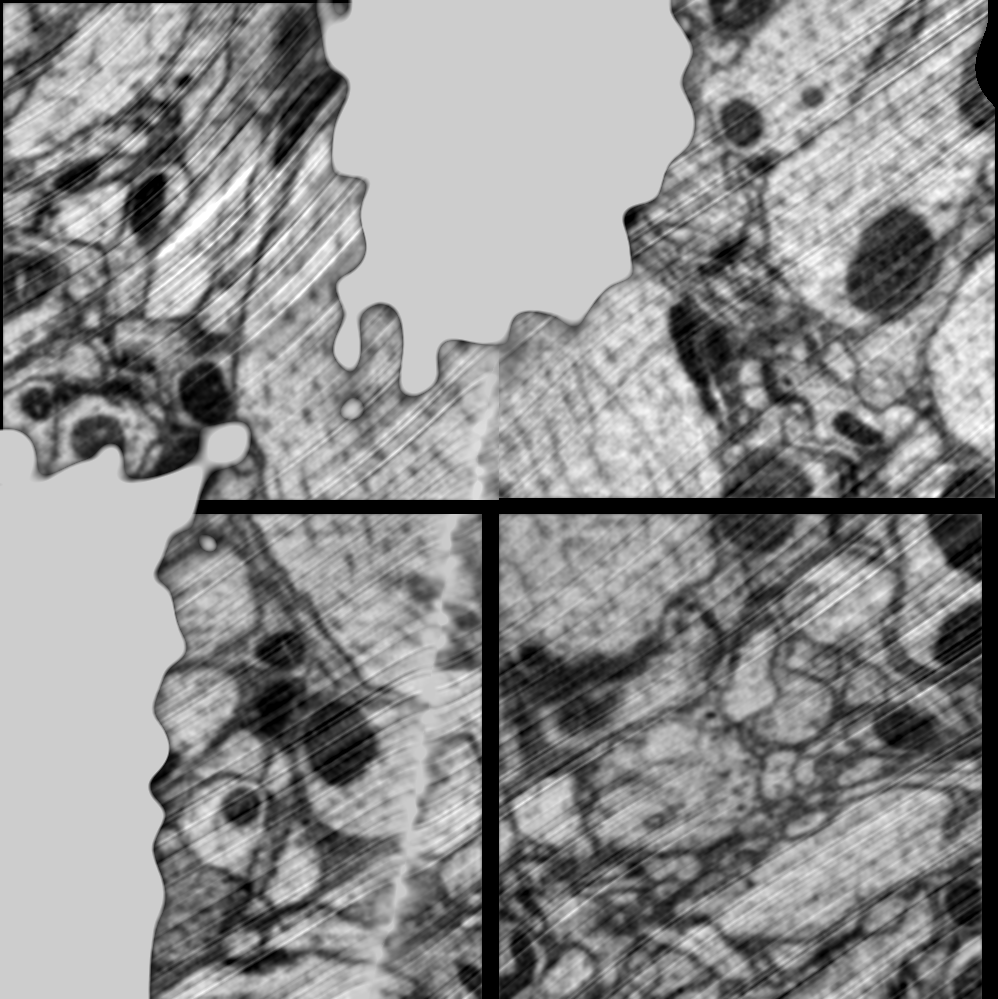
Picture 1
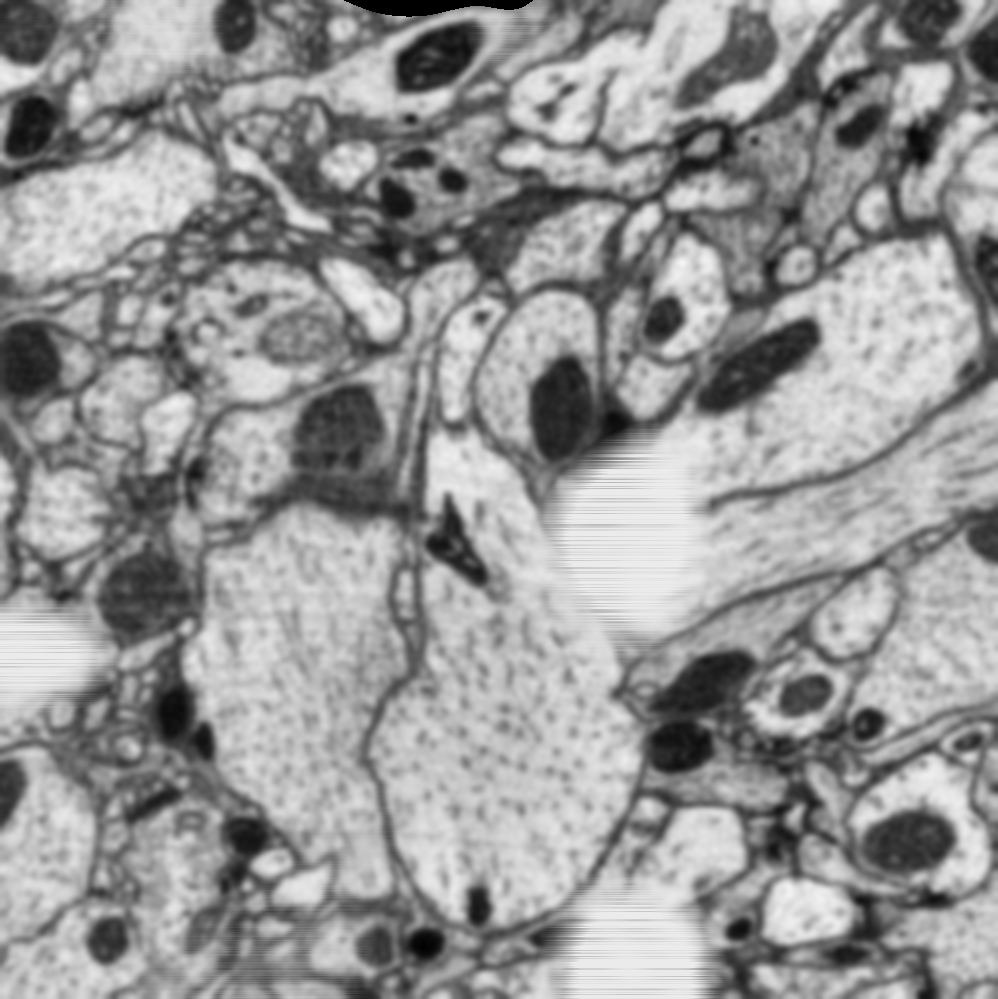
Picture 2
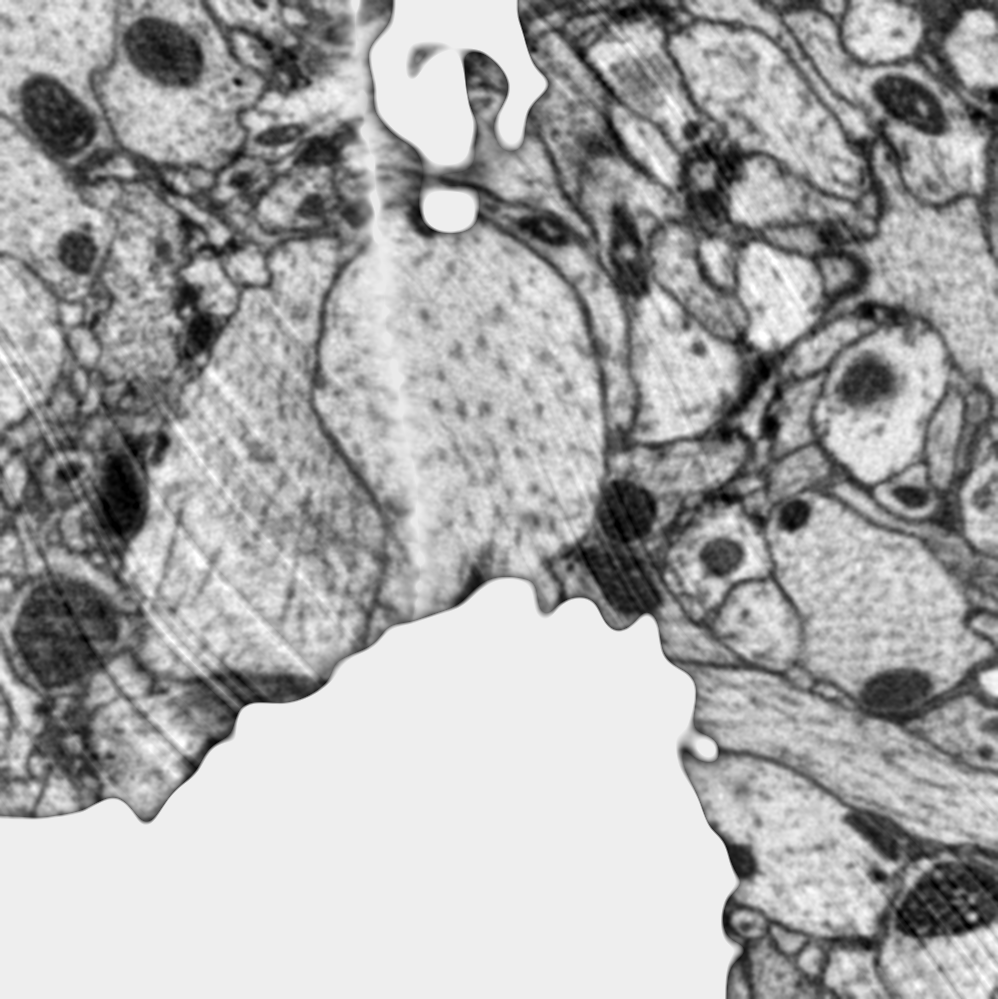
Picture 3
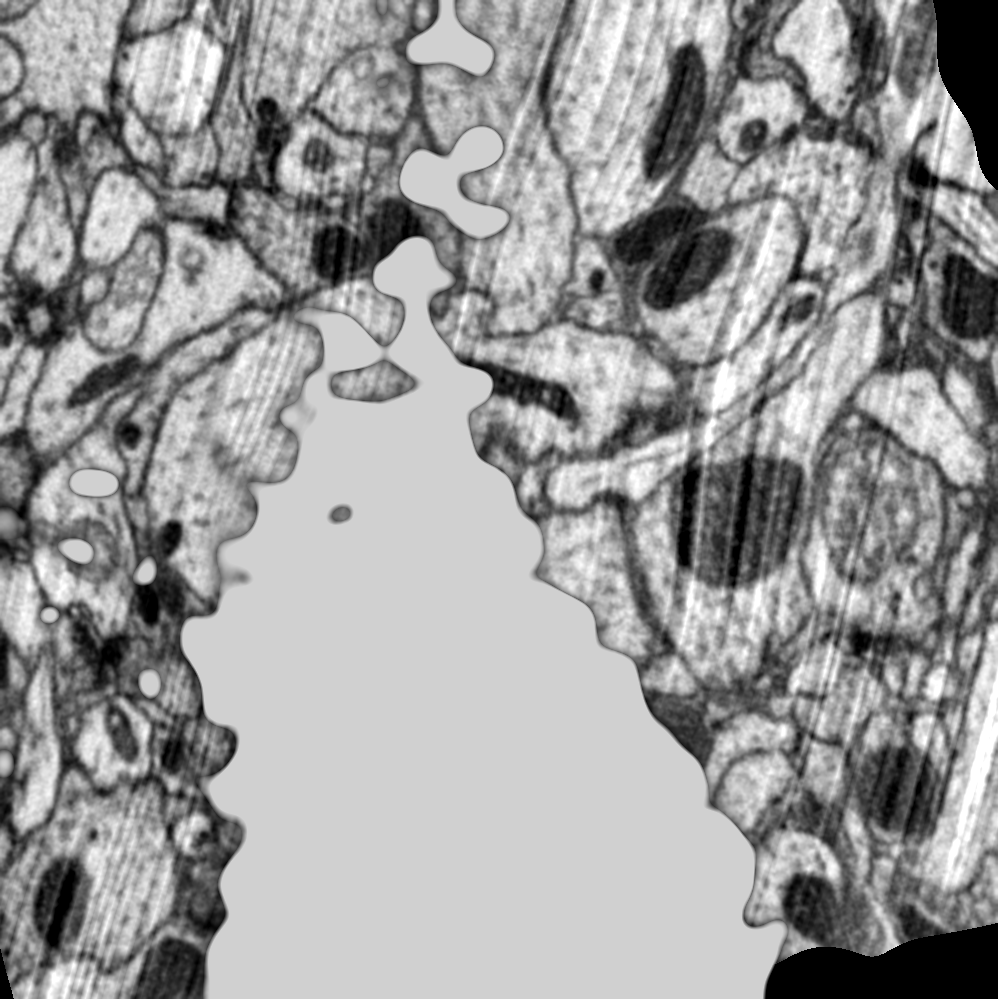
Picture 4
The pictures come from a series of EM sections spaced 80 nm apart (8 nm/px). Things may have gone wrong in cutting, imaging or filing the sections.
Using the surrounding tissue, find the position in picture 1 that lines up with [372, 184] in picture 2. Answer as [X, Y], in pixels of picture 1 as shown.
[541, 957]

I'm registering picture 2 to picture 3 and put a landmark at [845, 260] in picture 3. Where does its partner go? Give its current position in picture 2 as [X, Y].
[890, 934]

